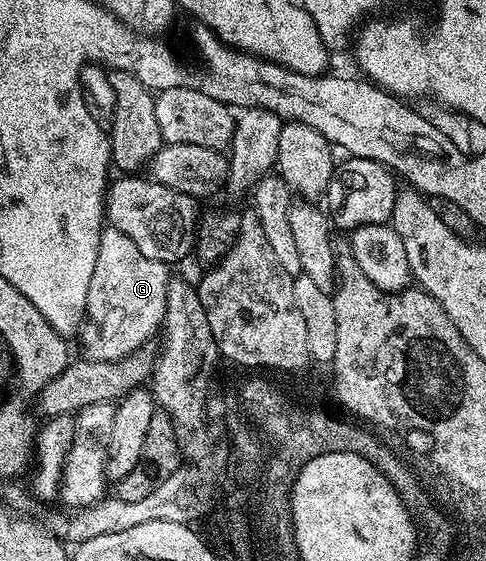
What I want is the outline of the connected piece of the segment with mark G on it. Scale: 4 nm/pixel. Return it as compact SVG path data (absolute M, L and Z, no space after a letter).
M107 225L99 234L96 264L93 265L93 277L89 280L89 293L85 301L83 326L77 332L77 340L83 346L82 354L88 359L97 361L117 361L143 346L152 338L151 334L158 332L163 324L163 314L166 311L166 293L173 275L169 273L168 264L153 261L125 237L116 227Z

